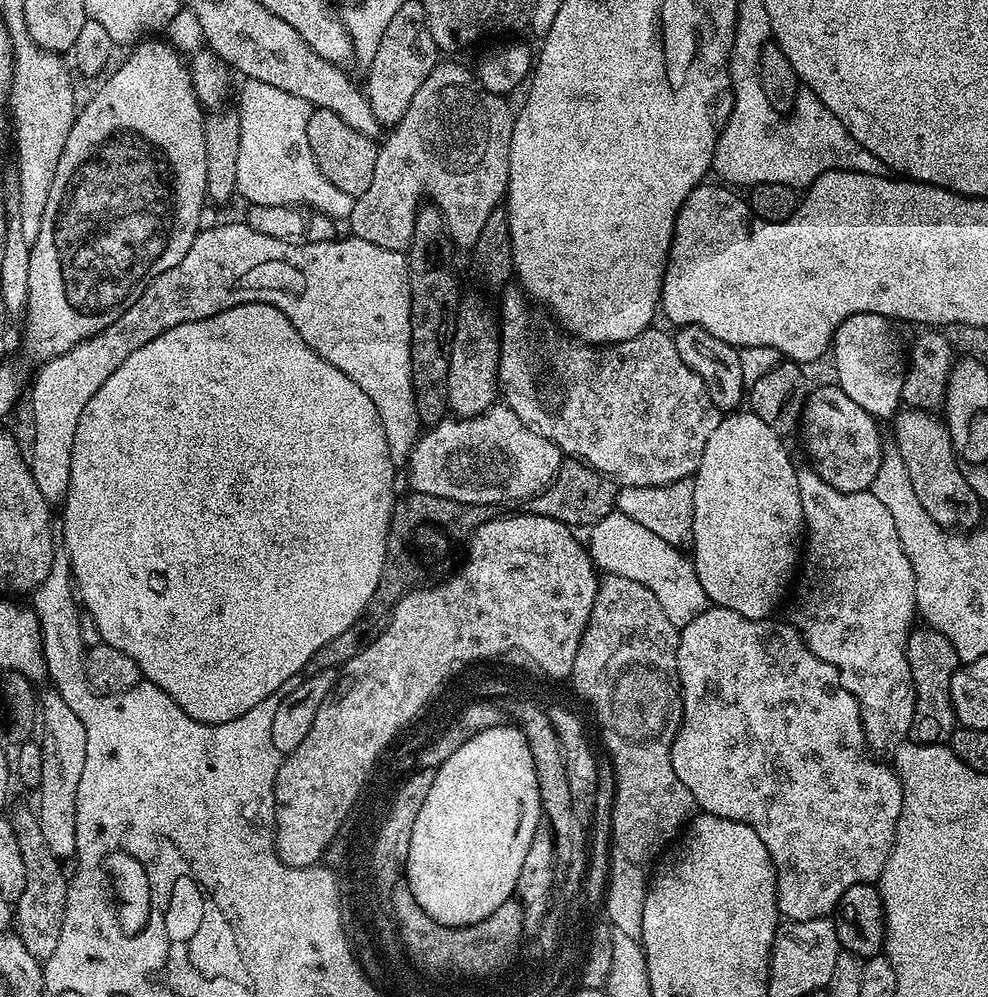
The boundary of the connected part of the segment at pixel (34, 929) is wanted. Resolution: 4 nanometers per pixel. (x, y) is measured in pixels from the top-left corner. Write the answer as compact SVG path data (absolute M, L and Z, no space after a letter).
M24 806L16 807L9 813L15 837L18 838L19 849L22 850L22 862L26 866L26 887L22 890L22 898L14 902L14 932L20 937L22 946L34 954L41 962L50 958L58 946L58 938L62 934L62 918L68 901L69 877L64 877L61 861L50 854L50 846L46 846L42 826L33 809Z

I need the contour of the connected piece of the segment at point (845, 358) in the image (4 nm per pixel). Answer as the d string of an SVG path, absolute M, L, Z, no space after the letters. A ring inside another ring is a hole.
M854 314L838 326L832 339L830 357L836 367L835 383L847 396L858 402L866 414L875 416L877 421L891 421L901 407L902 386L906 371L906 344L900 341L895 332L893 321L886 316L870 314Z

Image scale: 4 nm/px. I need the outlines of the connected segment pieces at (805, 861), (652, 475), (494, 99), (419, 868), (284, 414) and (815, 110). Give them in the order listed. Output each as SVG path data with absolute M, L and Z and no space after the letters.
M710 606L698 618L680 629L678 662L676 675L684 698L684 721L672 743L672 765L678 782L694 794L697 809L701 813L709 812L734 822L742 822L762 838L766 850L770 850L772 865L776 871L776 905L785 921L813 920L828 918L835 913L836 903L855 884L871 884L879 881L886 866L886 858L892 853L892 843L896 837L896 823L902 810L902 786L900 777L891 767L879 764L873 753L866 747L864 727L860 721L860 703L846 690L840 681L840 672L830 666L818 654L806 646L797 628L791 623L779 624L776 618L751 620L742 618L734 610Z
M508 286L503 289L504 297L500 300L500 312L498 308L498 335L500 338L500 365L498 366L498 392L503 403L507 404L514 414L534 434L554 442L565 457L580 460L595 472L602 473L609 480L615 480L617 485L625 488L634 486L666 486L679 480L687 480L695 476L698 466L702 462L702 450L706 450L706 442L710 434L718 430L718 422L722 419L721 409L714 406L710 394L706 394L706 386L702 386L702 378L678 358L675 339L664 332L659 332L656 326L648 328L638 338L630 338L626 342L617 344L585 344L583 340L573 338L565 332L563 327L543 307L533 306L529 297L519 287Z
M437 63L434 70L430 70L430 74L422 82L422 86L418 86L418 94L414 94L414 98L410 102L410 106L406 110L406 114L401 118L400 123L395 125L394 130L388 137L383 137L384 145L381 143L376 150L376 161L374 162L374 178L370 181L370 186L366 190L366 194L355 197L352 202L352 214L350 217L351 235L362 238L366 242L374 242L374 246L382 246L386 250L394 250L395 252L404 252L408 243L412 241L412 227L414 226L414 218L416 217L417 208L421 207L422 199L420 196L428 196L431 203L439 208L444 215L446 231L457 245L460 244L464 250L471 249L472 245L478 242L478 233L482 231L482 225L486 223L486 218L490 218L490 214L496 208L501 207L502 201L508 194L508 171L510 170L510 138L512 137L512 122L514 119L514 108L507 104L503 95L495 92L487 92L480 84L479 79L475 75L472 76L460 64L444 64Z
M506 723L497 728L482 730L482 734L471 736L465 744L458 746L458 750L454 750L454 754L450 754L440 763L439 768L435 769L435 773L434 782L429 786L429 792L426 794L426 802L422 802L422 810L418 810L418 818L414 818L414 830L410 834L406 875L418 906L422 906L422 910L426 910L426 914L434 922L446 927L468 928L471 924L477 924L490 918L490 914L494 914L494 910L498 906L502 906L502 902L511 900L517 895L516 883L519 882L520 875L524 872L524 863L529 863L530 860L528 855L530 842L534 838L537 826L542 823L534 758L530 754L530 746L526 742L526 738L520 733L519 728L511 723Z
M243 304L234 306L230 310L222 310L222 314L214 314L210 318L202 318L198 322L182 322L182 326L174 326L158 338L146 342L146 346L138 346L102 386L98 386L98 394L86 402L86 410L82 410L82 418L78 418L78 430L74 430L74 450L70 458L70 482L68 483L68 493L62 501L64 508L64 541L63 547L67 549L69 561L72 563L72 578L74 581L75 591L78 593L79 603L86 613L87 619L92 619L92 624L96 627L96 632L103 643L114 646L114 650L122 650L134 658L138 666L141 677L147 683L161 688L190 718L194 718L203 724L221 724L230 722L250 706L258 706L262 698L270 694L280 692L289 682L295 681L297 677L305 671L310 658L313 658L326 642L338 637L342 631L351 626L359 616L363 615L365 608L370 602L375 588L382 578L384 563L387 560L387 534L388 528L394 519L394 501L397 499L396 492L396 472L397 465L392 463L390 458L390 446L386 442L386 430L382 430L382 418L378 418L378 410L374 410L374 402L370 402L366 390L358 386L358 382L350 382L342 370L330 366L330 362L323 360L314 349L306 346L294 330L290 318L282 314L269 304Z
M748 80L748 84L744 84L744 96L740 96L740 100L730 100L730 110L732 117L728 125L725 128L723 125L716 137L711 166L711 171L717 172L721 181L778 180L797 190L804 190L827 172L885 175L884 163L863 148L848 133L846 126L842 126L842 122L838 122L838 118L834 118L834 114L830 114L824 103L810 91L797 92L796 104L785 118L764 100L760 85Z

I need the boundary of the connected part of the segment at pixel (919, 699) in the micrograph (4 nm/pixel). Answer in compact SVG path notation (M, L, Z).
M927 626L913 627L908 635L908 665L914 690L911 743L947 745L958 726L954 706L950 702L950 678L954 678L958 670L954 646L950 646L950 642L938 630Z

